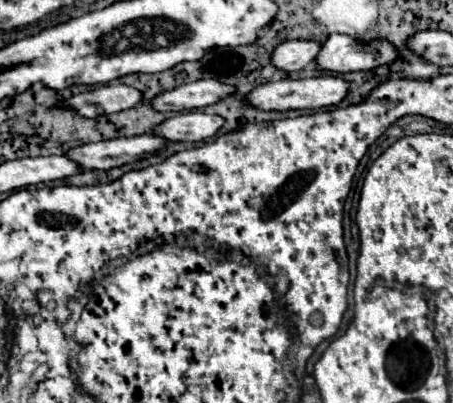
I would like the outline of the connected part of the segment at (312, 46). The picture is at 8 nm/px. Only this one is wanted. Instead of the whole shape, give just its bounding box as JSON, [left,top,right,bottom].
[271,41,321,71]

